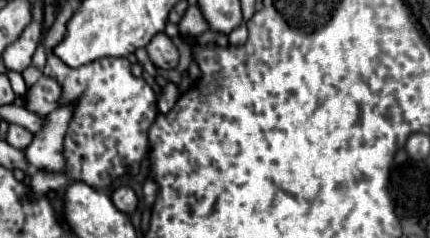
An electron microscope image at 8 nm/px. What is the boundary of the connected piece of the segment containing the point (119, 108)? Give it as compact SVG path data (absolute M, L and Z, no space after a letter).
M47 53L43 73L61 83L61 103L79 101L65 137L65 173L69 173L69 179L105 189L125 173L139 173L139 165L147 155L147 131L157 117L157 97L141 77L131 75L129 59L99 59L87 67L71 69Z

